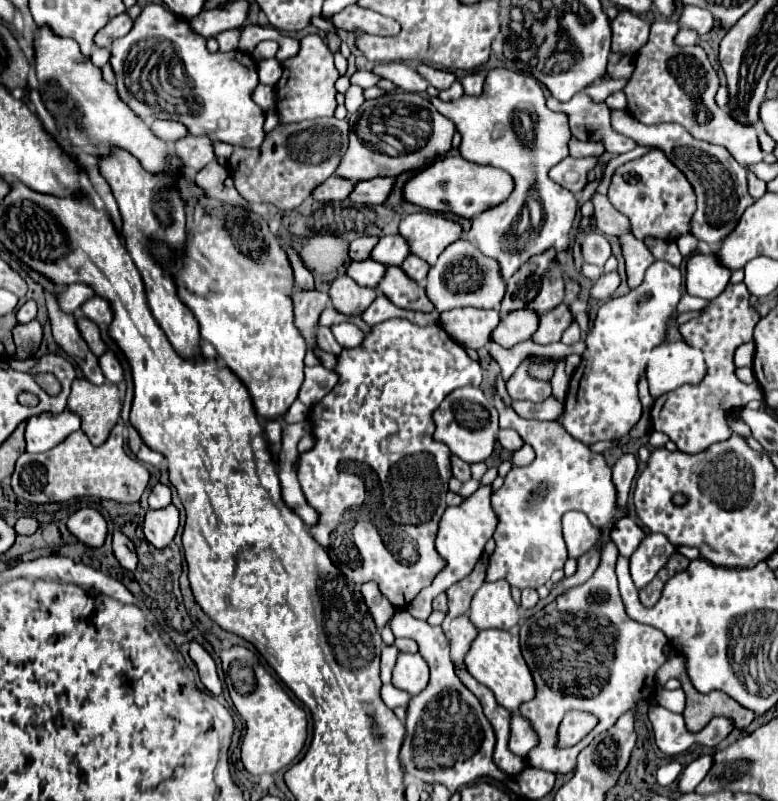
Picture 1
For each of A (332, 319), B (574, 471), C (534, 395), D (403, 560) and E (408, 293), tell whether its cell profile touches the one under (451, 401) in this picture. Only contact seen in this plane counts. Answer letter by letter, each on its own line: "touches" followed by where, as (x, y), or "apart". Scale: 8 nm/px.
A: apart
B: touches (497, 415)
C: apart
D: touches (436, 409)
E: apart

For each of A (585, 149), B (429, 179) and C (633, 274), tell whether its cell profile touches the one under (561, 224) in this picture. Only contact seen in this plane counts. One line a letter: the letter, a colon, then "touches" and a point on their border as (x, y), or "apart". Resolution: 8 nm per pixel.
A: touches (567, 146)
B: touches (498, 168)
C: apart

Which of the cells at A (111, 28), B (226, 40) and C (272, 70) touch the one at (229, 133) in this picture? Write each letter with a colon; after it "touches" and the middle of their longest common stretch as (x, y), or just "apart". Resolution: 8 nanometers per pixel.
A: touches (122, 36)
B: touches (228, 51)
C: touches (257, 73)

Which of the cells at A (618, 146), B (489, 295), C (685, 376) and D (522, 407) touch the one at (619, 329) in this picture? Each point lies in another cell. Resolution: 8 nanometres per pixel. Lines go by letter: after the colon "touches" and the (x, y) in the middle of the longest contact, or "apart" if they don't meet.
A: apart
B: apart
C: touches (649, 356)
D: touches (562, 409)

